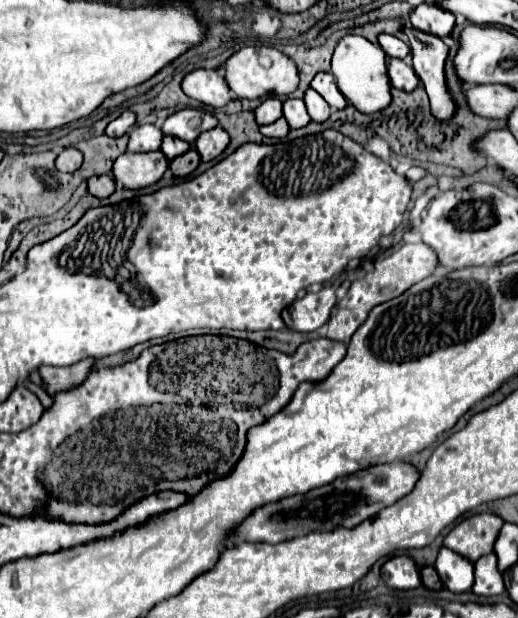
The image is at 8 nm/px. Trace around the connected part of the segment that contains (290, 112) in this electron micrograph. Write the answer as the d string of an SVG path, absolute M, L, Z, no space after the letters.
M285 100L283 102L283 118L291 128L303 128L309 124L309 114L303 100Z

